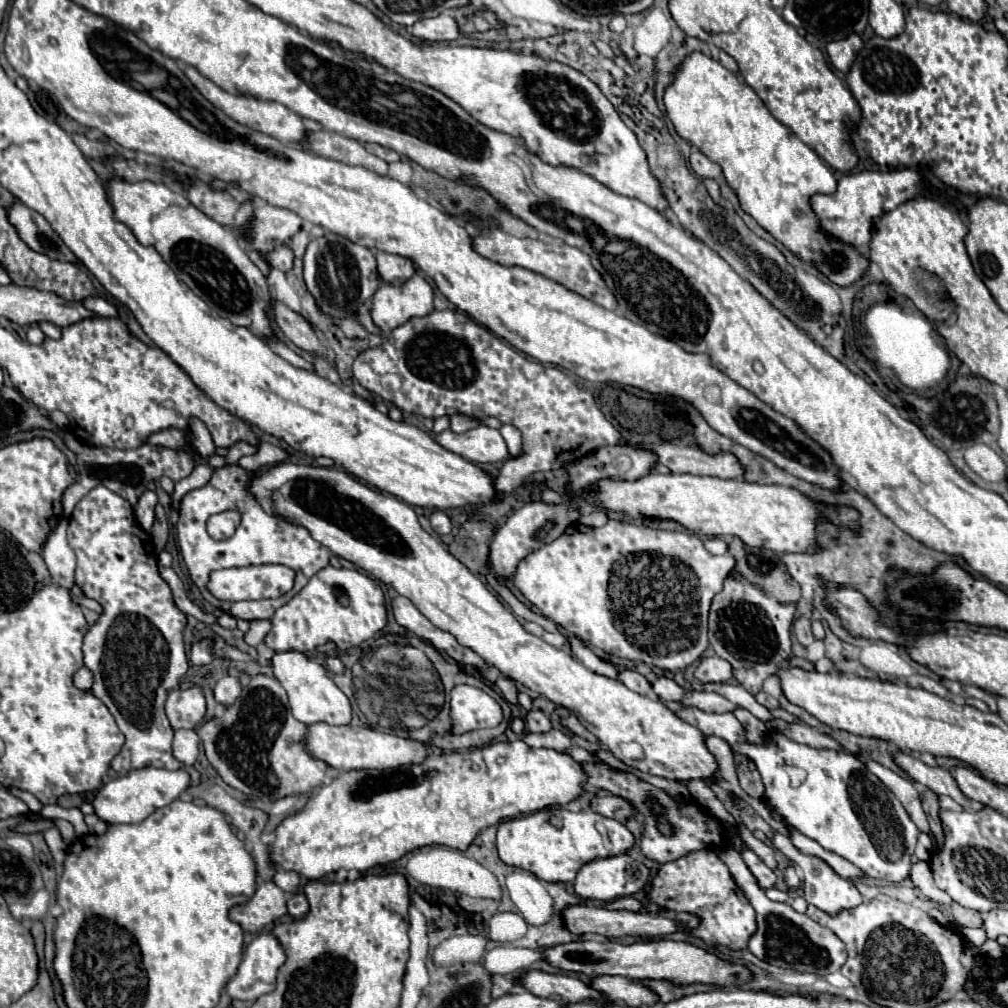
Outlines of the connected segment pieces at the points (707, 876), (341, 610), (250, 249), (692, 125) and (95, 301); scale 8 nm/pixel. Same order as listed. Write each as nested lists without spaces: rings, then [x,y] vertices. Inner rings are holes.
[[[711,849],[691,851],[675,861],[659,865],[645,897],[663,909],[697,915],[699,925],[689,933],[707,945],[723,945],[739,951],[747,947],[749,937],[757,931],[755,909],[749,905],[745,893],[741,893],[741,887],[733,881],[727,865]]]
[[[325,567],[281,609],[271,617],[271,631],[265,635],[265,645],[275,653],[281,651],[311,651],[317,645],[333,641],[339,651],[361,645],[381,631],[387,623],[385,597],[375,579],[357,569]]]
[[[255,199],[255,215],[253,215],[253,229],[249,241],[247,239],[247,255],[249,259],[261,269],[261,273],[267,277],[269,267],[263,259],[263,253],[273,251],[279,245],[285,245],[291,241],[291,237],[301,229],[303,219],[289,211],[273,207],[261,199]]]
[[[693,51],[681,61],[673,75],[673,81],[665,87],[663,103],[677,135],[689,145],[697,147],[713,163],[721,165],[729,187],[739,197],[741,209],[749,213],[763,229],[767,229],[775,239],[779,239],[789,251],[793,251],[801,259],[815,263],[821,273],[835,285],[847,287],[859,277],[863,277],[865,269],[869,267],[869,259],[863,257],[855,247],[841,243],[829,235],[823,235],[809,205],[811,195],[833,193],[837,189],[835,175],[811,147],[807,147],[787,125],[783,125],[771,115],[771,111],[747,83],[739,81],[739,77],[725,69],[717,59],[707,57],[701,51]]]
[[[91,297],[87,309],[93,311],[93,313],[97,313],[99,317],[119,317],[117,309],[111,303],[107,303],[105,299],[101,299],[101,297]]]

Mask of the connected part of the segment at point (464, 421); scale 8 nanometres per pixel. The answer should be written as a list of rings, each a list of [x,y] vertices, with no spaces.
[[[453,415],[451,417],[451,431],[453,433],[465,433],[477,425],[479,425],[479,421],[473,417],[465,417],[465,415]]]

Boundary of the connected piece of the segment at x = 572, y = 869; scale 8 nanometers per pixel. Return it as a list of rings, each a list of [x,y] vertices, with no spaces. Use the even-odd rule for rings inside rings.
[[[543,809],[531,815],[503,821],[497,831],[497,849],[503,863],[531,871],[539,879],[555,883],[573,881],[577,871],[585,863],[597,857],[601,859],[609,855],[627,853],[631,845],[633,835],[623,823],[607,819],[593,811],[573,813],[565,809]]]

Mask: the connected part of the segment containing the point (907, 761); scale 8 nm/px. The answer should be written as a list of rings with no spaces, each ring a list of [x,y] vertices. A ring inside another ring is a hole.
[[[895,751],[893,753],[893,761],[897,763],[897,767],[901,767],[911,779],[915,779],[917,783],[925,785],[927,789],[935,791],[937,795],[949,795],[951,799],[955,799],[959,805],[963,805],[965,811],[979,811],[983,805],[977,803],[977,801],[971,801],[967,799],[957,781],[953,779],[953,775],[947,771],[947,769],[941,769],[941,767],[929,767],[925,765],[921,759],[909,755],[909,753],[903,753],[903,751]]]

